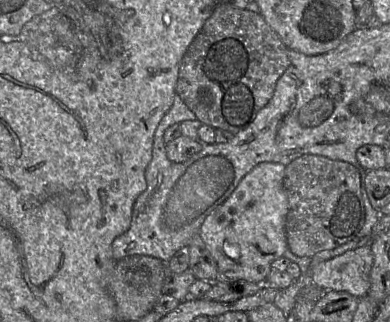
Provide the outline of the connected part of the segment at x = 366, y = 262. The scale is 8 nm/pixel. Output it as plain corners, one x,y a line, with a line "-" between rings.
362,246
320,262
310,270
310,277
325,291
344,291
361,298
369,290
372,265
371,248

